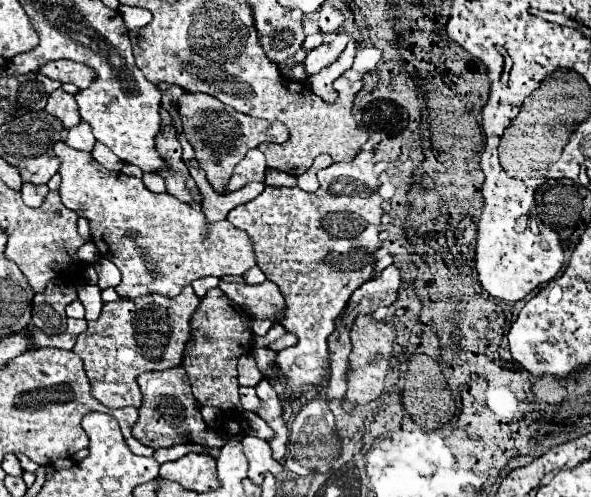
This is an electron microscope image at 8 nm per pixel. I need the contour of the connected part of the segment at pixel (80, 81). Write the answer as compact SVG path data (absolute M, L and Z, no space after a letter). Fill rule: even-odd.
M57 59L51 63L45 63L39 73L47 75L49 79L57 79L61 83L73 83L79 89L89 87L91 79L93 79L93 71L81 63L75 61L65 61L65 59Z

